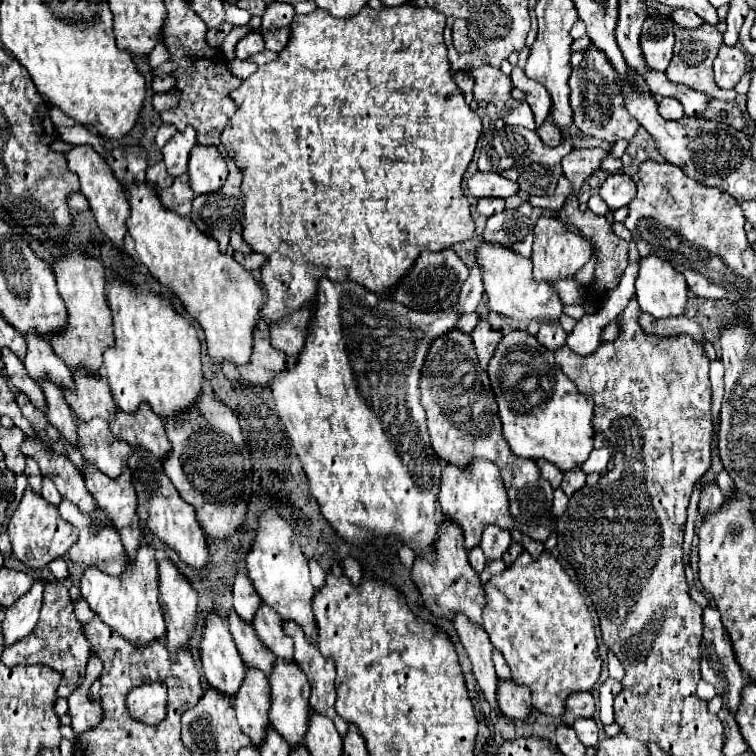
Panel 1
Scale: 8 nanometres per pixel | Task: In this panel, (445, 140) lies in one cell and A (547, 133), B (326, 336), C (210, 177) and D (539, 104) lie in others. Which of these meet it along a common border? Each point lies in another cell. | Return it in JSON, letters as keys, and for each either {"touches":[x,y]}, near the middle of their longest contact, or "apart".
{"A":"apart","B":{"touches":[344,280]},"C":{"touches":[223,152]},"D":"apart"}

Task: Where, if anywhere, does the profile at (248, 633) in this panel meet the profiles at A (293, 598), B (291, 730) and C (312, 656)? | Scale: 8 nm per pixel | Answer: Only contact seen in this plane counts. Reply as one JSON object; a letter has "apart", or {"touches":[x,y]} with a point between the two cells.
{"A":"apart","B":{"touches":[271,666]},"C":"apart"}

